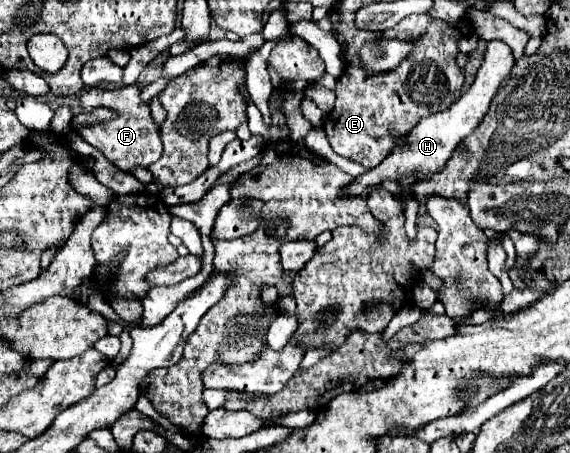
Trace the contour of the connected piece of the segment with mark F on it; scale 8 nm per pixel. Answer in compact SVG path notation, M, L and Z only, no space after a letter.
M139 84L127 86L123 90L113 90L113 92L91 88L79 98L79 104L85 114L89 112L89 106L105 106L115 112L115 118L111 118L111 120L97 122L91 126L75 126L75 130L79 132L79 136L87 144L97 148L109 162L117 164L119 170L129 172L137 164L147 168L149 164L157 162L157 158L161 156L161 136L159 136L157 122L151 116L149 102L141 100L141 86Z

